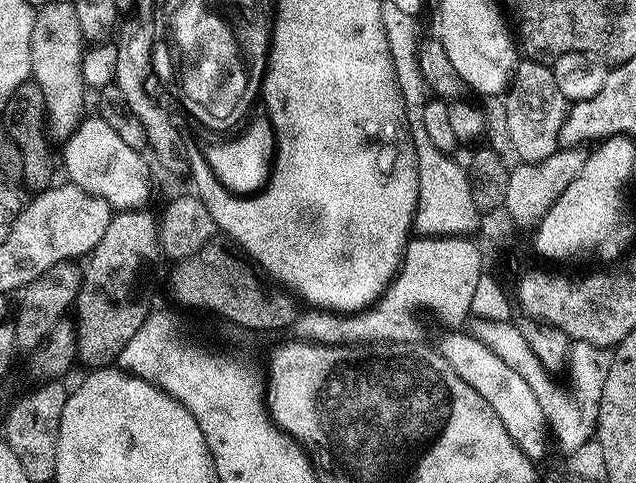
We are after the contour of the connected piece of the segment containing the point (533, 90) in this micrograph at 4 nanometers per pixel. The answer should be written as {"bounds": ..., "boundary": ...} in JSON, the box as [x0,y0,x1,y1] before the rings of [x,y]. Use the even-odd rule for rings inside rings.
{"bounds":[503,58,570,163],"boundary":[[[525,58],[517,62],[512,82],[503,96],[504,127],[508,130],[508,139],[516,150],[517,160],[526,163],[542,163],[561,146],[562,125],[568,116],[570,106],[562,97],[554,73],[547,62]]]}

